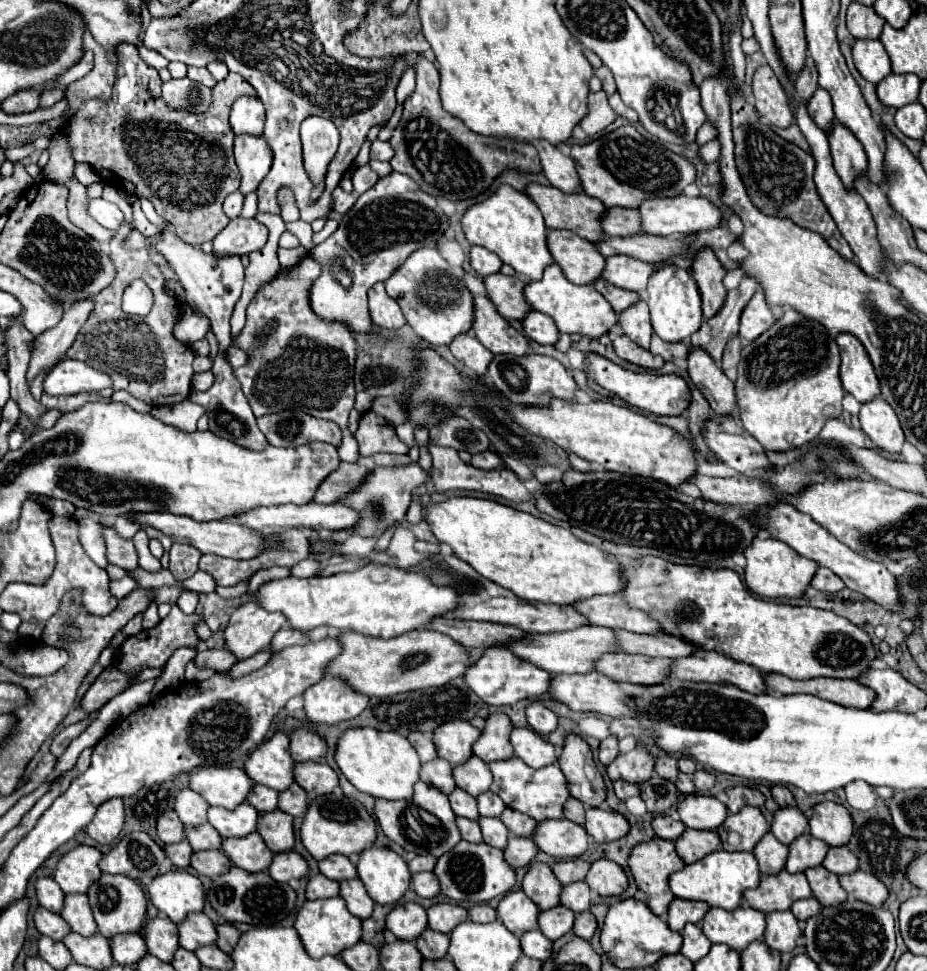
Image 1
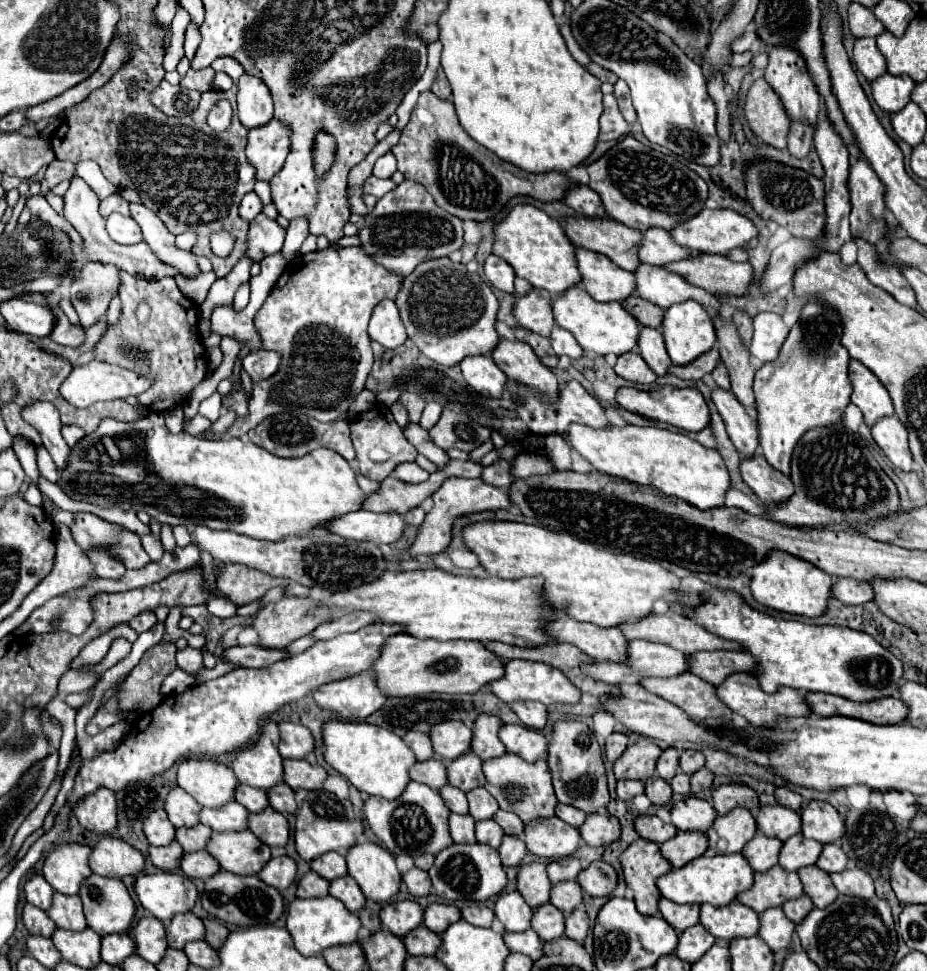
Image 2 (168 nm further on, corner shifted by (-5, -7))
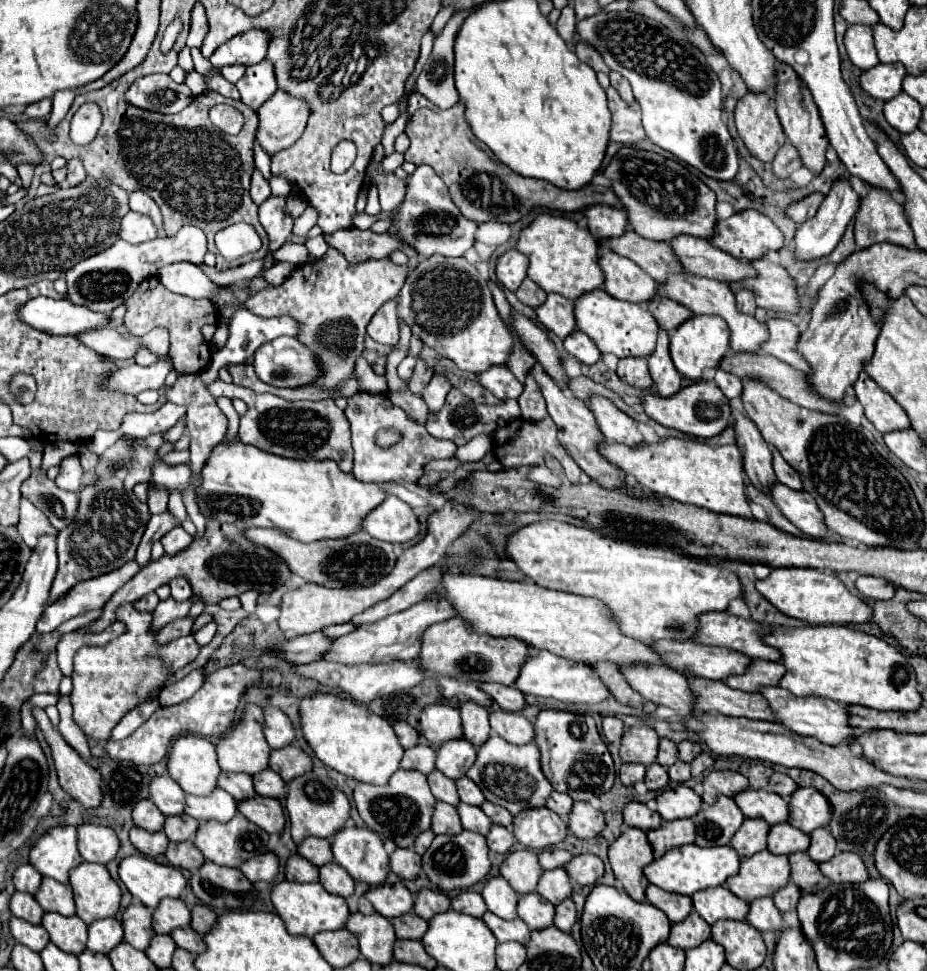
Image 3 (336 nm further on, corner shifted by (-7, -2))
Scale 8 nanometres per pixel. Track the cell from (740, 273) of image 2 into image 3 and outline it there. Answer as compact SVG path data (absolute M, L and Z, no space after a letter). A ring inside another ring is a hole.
M755 260L753 266L759 276L747 278L747 282L741 280L737 284L731 284L733 292L747 286L747 290L755 294L759 308L797 314L801 308L801 302L797 294L797 284L789 276L789 272L779 264L771 264L769 260Z

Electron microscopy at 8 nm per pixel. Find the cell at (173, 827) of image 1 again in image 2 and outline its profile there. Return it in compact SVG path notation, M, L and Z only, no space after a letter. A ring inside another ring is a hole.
M153 811L143 823L143 831L151 845L169 845L175 839L175 827L165 811Z

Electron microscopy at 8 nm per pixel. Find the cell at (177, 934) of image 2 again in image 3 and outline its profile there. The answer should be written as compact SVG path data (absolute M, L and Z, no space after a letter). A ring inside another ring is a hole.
M163 898L161 906L153 910L153 930L155 934L169 934L173 928L189 926L191 912L187 904L179 898Z

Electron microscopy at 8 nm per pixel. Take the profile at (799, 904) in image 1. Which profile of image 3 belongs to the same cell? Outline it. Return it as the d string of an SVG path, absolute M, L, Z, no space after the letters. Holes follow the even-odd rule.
M791 882L785 888L777 890L777 894L773 894L773 902L779 908L779 912L793 910L797 906L799 898L801 898L801 890L797 890L797 886L793 886Z

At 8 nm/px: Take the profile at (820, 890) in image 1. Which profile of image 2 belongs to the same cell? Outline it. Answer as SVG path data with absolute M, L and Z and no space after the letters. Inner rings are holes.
M815 865L803 867L797 873L801 877L805 895L811 897L815 907L825 909L837 899L837 891L835 891L835 885L831 883L831 877L825 871L819 871L819 867L815 867Z

